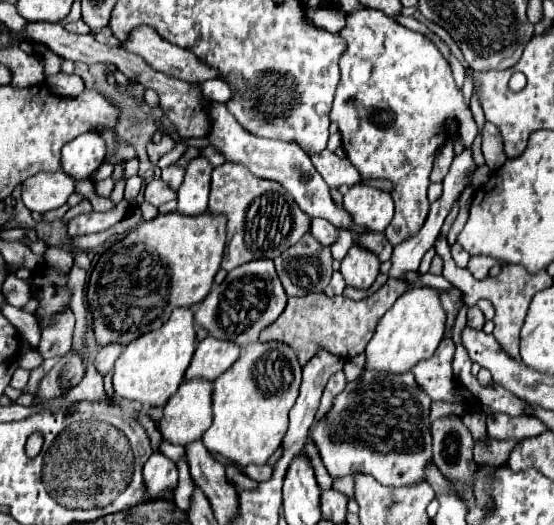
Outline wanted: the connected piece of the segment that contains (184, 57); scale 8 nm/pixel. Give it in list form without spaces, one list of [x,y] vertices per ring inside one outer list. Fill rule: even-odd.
[[[139,26],[121,46],[129,52],[139,54],[155,70],[181,78],[185,82],[201,84],[219,78],[219,72],[215,72],[215,68],[199,62],[199,58],[195,58],[195,54],[191,54],[189,50],[169,44],[149,26]]]

